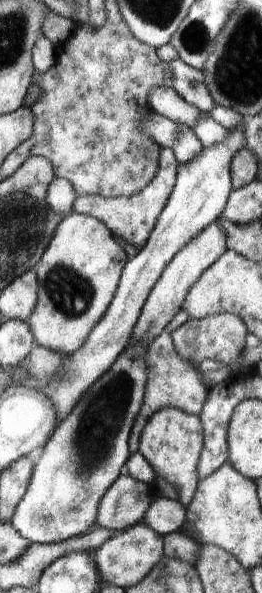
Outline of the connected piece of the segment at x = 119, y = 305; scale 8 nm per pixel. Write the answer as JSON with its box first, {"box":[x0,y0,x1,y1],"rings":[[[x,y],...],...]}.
{"box":[42,127,243,421],"rings":[[[243,127],[229,131],[229,139],[213,148],[204,148],[202,153],[187,165],[177,167],[175,184],[161,211],[149,240],[138,254],[123,267],[118,287],[102,319],[88,334],[79,350],[70,354],[64,362],[65,371],[42,390],[56,406],[59,421],[63,420],[87,389],[116,361],[128,346],[128,342],[143,310],[150,290],[162,275],[172,258],[193,237],[196,237],[222,215],[228,196],[233,190],[230,177],[230,162],[243,147]]]}

